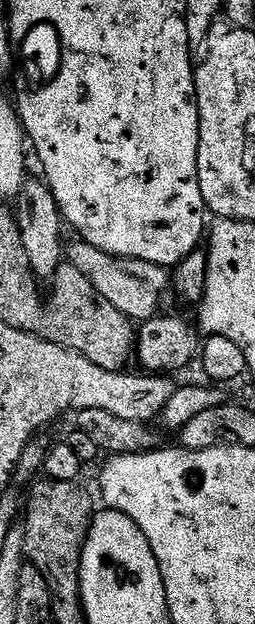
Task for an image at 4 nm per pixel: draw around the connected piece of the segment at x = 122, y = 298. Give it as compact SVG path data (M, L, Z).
M80 239L74 242L67 249L68 264L75 266L88 279L91 287L95 287L95 291L99 291L99 295L103 295L111 307L115 307L115 311L134 323L150 321L162 312L161 300L165 292L168 294L171 289L171 273L166 266L147 263L143 259L117 257L113 253L99 251L99 247L91 247Z

